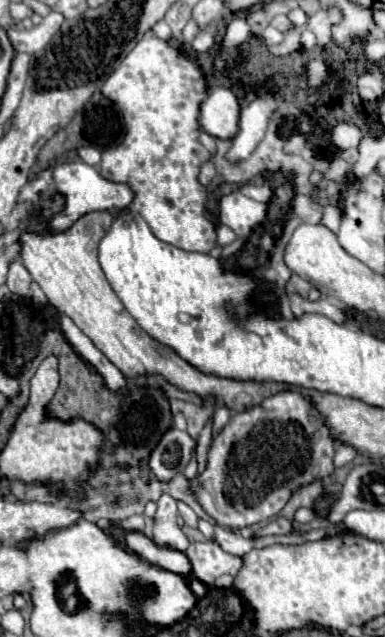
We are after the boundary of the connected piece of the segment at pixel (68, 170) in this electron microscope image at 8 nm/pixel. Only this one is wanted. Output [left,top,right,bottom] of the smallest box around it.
[50,160,134,232]

